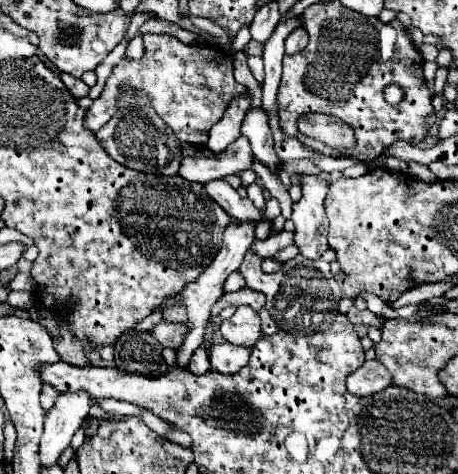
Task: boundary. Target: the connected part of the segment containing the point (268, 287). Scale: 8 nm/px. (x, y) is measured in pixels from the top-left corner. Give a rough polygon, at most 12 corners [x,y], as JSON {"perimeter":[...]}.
{"perimeter":[[248,251],[238,271],[266,295],[282,331],[334,321],[342,291],[324,259],[298,255],[264,273]]}

